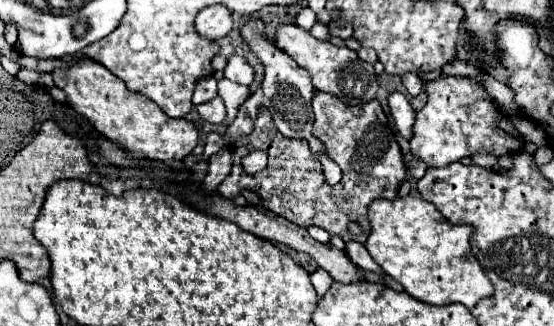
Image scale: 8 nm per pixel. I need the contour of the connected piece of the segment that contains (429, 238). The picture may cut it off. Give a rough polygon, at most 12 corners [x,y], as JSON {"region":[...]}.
{"region":[[419,196],[373,200],[365,248],[415,300],[471,310],[493,294]]}

